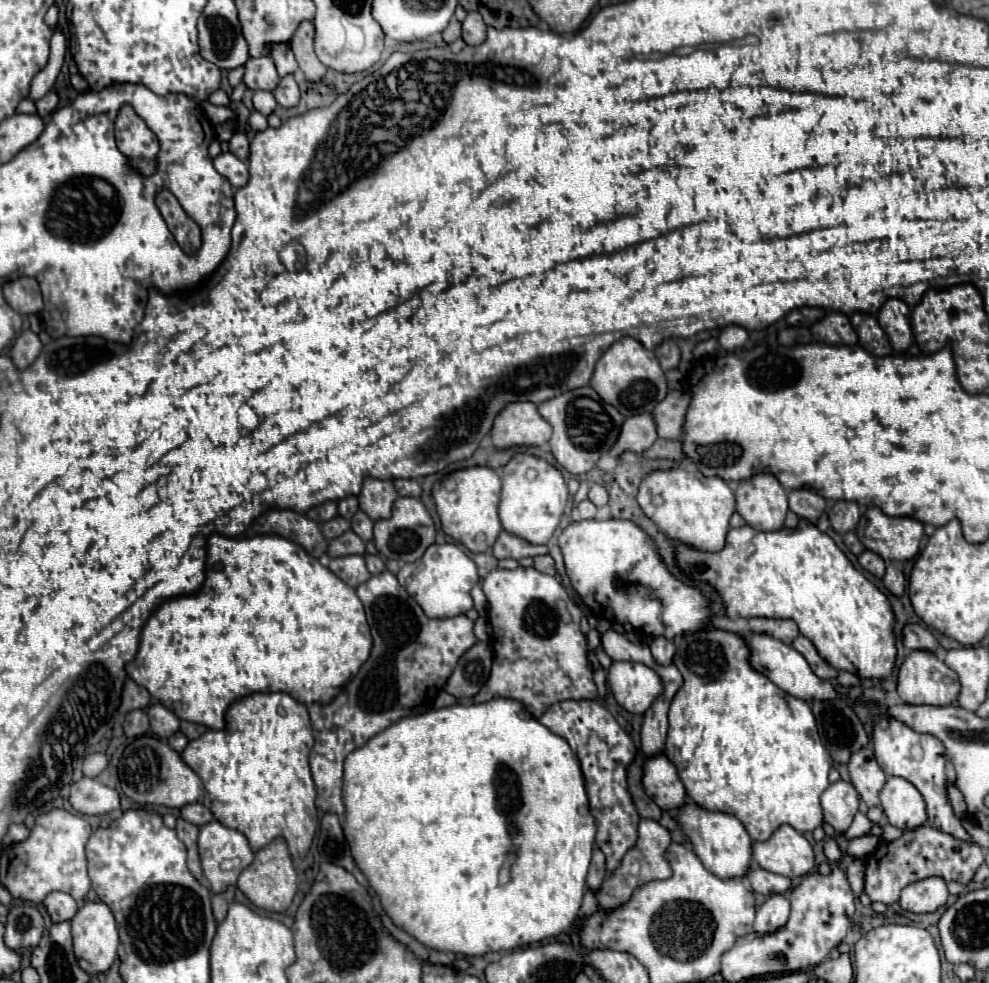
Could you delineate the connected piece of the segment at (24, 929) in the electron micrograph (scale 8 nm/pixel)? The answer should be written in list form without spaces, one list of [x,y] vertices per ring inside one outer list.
[[[30,904],[14,906],[8,912],[4,942],[8,948],[20,954],[30,954],[38,946],[42,930],[44,930],[44,918],[34,906]]]

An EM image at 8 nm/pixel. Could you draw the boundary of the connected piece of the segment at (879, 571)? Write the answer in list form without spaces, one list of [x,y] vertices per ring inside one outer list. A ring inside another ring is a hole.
[[[864,550],[864,552],[858,556],[858,562],[860,562],[860,566],[862,566],[866,572],[874,574],[876,578],[882,578],[882,576],[884,576],[886,564],[884,564],[884,560],[882,560],[878,554],[874,554],[874,552],[870,552],[870,550]]]

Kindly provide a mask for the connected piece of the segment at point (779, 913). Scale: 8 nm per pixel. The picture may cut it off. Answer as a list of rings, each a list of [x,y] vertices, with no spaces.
[[[782,894],[770,896],[758,910],[756,910],[756,920],[754,920],[754,930],[758,934],[774,932],[786,924],[790,916],[790,904],[788,898]]]

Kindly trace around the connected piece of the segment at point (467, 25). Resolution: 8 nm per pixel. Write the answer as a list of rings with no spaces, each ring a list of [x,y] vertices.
[[[468,12],[466,20],[462,22],[462,38],[470,46],[478,46],[486,40],[486,24],[480,12]]]

